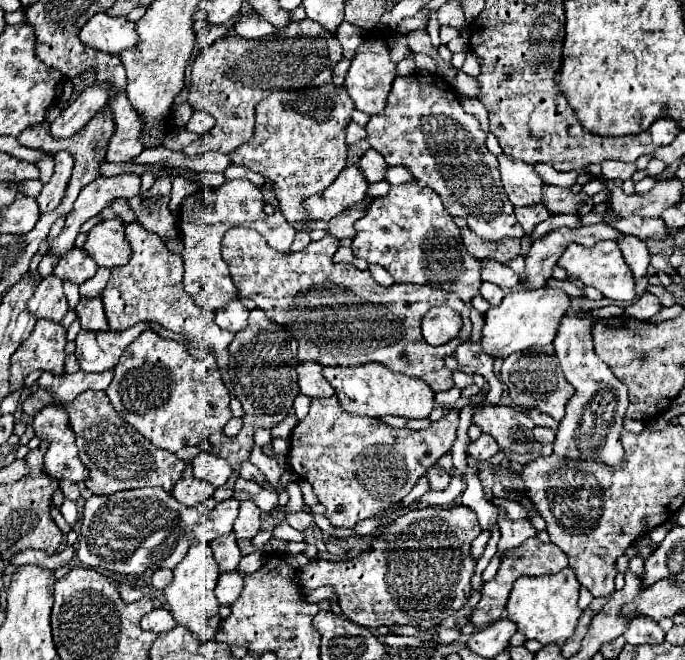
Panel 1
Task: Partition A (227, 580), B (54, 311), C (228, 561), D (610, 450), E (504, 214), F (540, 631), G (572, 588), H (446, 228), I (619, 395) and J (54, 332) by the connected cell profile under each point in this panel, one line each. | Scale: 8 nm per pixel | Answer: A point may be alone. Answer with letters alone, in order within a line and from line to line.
A
B
C
D I
E
F G
H
J

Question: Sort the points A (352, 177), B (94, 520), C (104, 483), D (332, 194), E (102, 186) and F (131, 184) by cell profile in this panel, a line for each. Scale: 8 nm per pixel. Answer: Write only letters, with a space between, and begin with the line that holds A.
A D
B
C
E F

